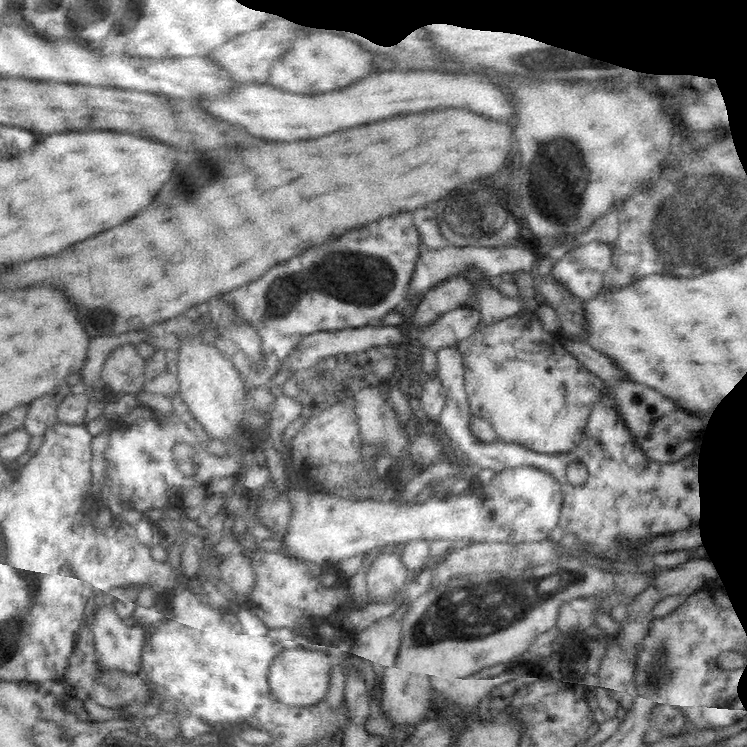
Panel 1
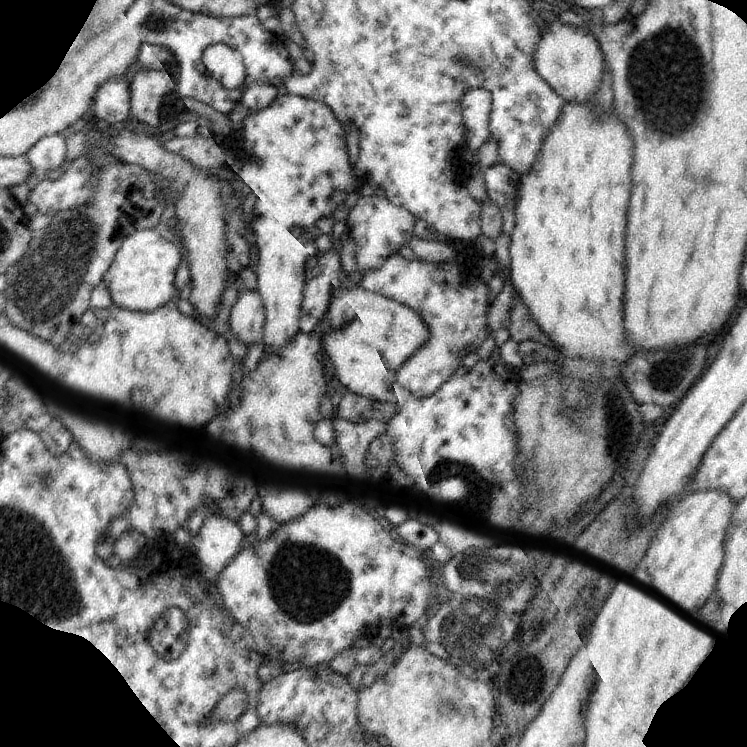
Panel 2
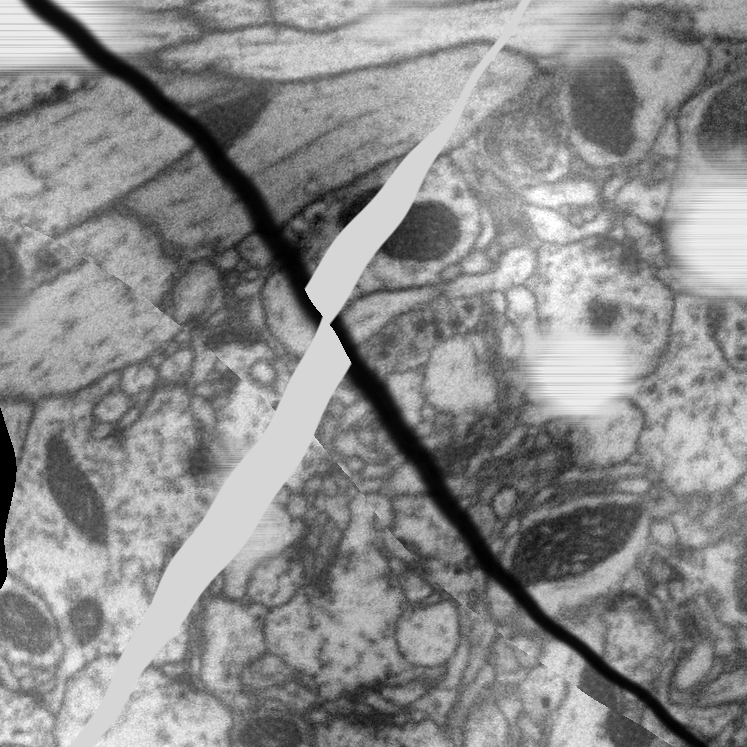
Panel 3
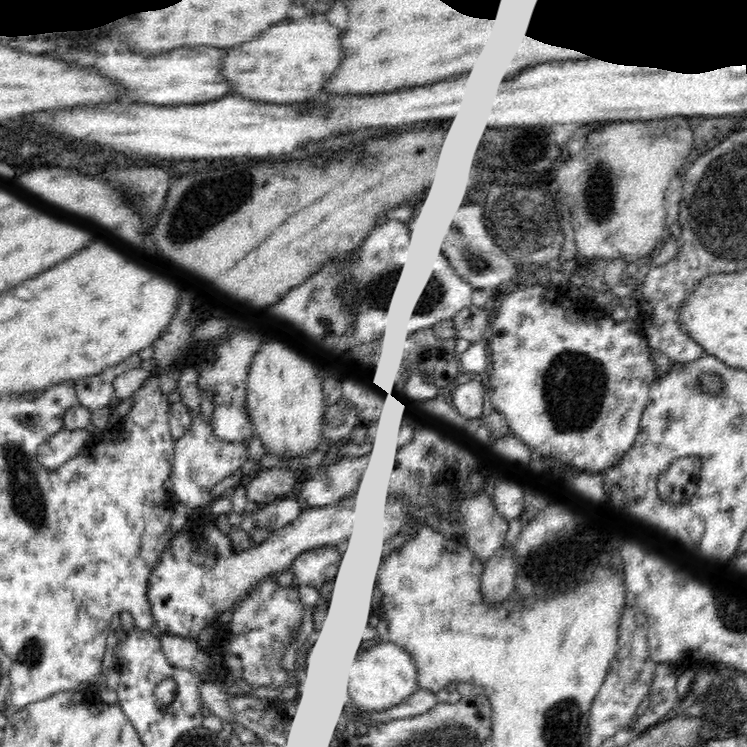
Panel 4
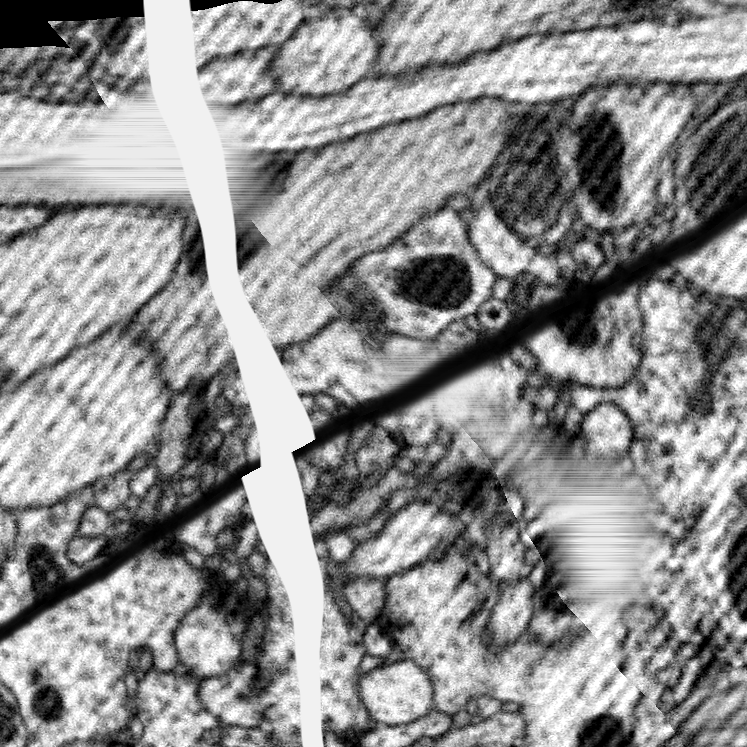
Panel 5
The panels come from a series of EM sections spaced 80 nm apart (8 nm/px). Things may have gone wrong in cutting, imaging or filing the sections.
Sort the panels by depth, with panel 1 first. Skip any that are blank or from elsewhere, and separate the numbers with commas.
1, 3, 5, 4, 2

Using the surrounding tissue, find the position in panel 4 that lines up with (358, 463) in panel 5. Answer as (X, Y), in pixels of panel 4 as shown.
(313, 439)

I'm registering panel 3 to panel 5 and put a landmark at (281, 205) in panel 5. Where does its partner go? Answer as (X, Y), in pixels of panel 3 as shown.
(255, 139)

